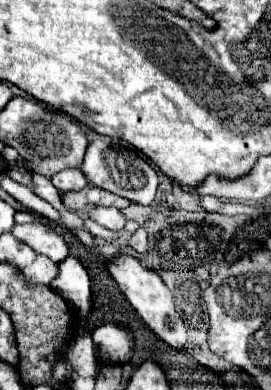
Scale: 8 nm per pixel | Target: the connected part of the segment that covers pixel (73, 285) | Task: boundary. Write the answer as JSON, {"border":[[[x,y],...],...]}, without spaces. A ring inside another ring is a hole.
{"border":[[[69,256],[59,264],[59,274],[51,282],[51,288],[65,298],[65,302],[77,312],[79,318],[85,318],[91,310],[91,282],[83,264]]]}

